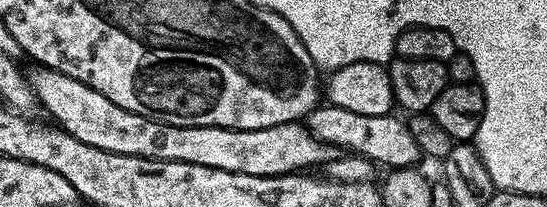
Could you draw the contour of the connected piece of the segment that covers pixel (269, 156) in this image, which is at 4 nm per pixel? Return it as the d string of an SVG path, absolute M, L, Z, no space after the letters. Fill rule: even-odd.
M38 66L31 73L29 71L28 81L31 89L34 90L34 97L38 99L39 107L43 111L46 109L58 121L55 123L61 129L76 140L80 140L92 148L100 148L104 152L116 152L124 156L155 158L161 162L200 164L202 167L220 168L221 171L244 172L246 175L260 176L308 170L306 168L328 162L338 154L335 147L325 146L322 142L315 140L310 131L300 122L285 122L272 128L254 130L164 124L152 120L148 116L136 116L136 112L128 112L124 108L120 108L120 104L112 104L112 100L108 100L108 96L96 92L88 84L84 84L80 80L72 80L70 76L64 76L46 66Z

